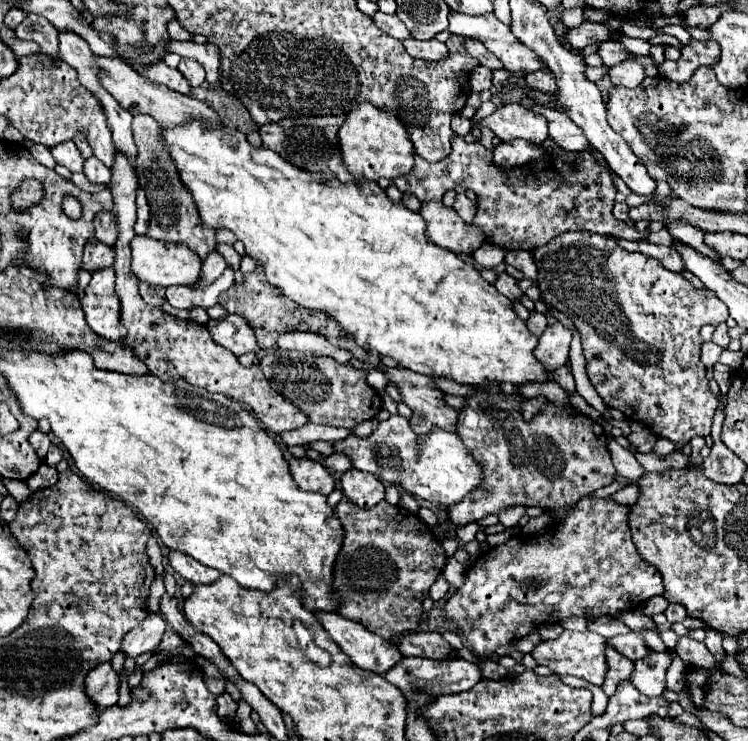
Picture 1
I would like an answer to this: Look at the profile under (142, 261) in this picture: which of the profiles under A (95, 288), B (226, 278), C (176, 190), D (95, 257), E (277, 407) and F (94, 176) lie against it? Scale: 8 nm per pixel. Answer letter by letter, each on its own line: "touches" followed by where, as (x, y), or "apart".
A: apart
B: touches (180, 285)
C: touches (177, 242)
D: apart
E: touches (131, 259)
F: apart

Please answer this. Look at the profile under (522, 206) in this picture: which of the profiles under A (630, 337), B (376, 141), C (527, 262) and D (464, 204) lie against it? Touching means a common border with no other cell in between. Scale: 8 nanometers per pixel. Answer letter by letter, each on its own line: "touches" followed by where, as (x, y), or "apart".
A: touches (569, 231)
B: touches (408, 172)
C: touches (520, 249)
D: touches (475, 212)

